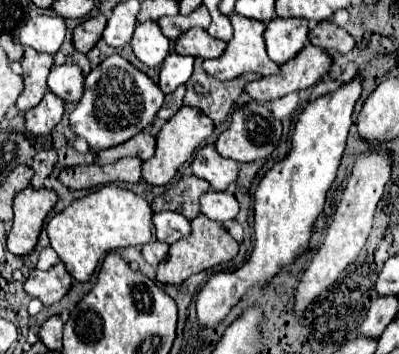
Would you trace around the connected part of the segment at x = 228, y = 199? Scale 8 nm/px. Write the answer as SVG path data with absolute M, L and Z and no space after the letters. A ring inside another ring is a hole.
M209 189L205 195L201 195L201 213L211 217L213 221L227 221L235 219L239 213L239 203L229 191L215 191Z

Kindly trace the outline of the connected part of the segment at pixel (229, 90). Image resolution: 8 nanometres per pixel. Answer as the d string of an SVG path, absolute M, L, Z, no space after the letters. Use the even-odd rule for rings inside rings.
M197 57L195 71L189 77L189 81L185 83L187 93L183 97L183 103L199 109L213 121L223 121L227 117L231 105L235 103L235 99L245 89L245 85L255 79L259 79L257 73L243 73L241 77L237 77L233 81L217 81L205 73L203 63Z

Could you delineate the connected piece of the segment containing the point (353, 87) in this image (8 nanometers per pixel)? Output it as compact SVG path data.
M357 75L335 91L309 101L301 111L293 129L291 151L263 175L255 189L255 245L251 257L231 273L223 271L213 275L197 295L197 317L203 327L215 327L221 323L231 307L237 305L237 301L247 293L247 289L263 287L275 273L279 273L309 247L313 223L321 215L325 195L337 175L347 133L353 123L353 107L361 97L361 85L363 75Z

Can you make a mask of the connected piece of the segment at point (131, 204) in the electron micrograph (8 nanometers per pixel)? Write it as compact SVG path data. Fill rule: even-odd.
M105 185L81 199L75 199L69 207L51 217L47 223L47 235L69 275L75 281L89 281L99 261L109 251L155 241L155 225L151 215L153 211L141 195L135 195L117 185Z

